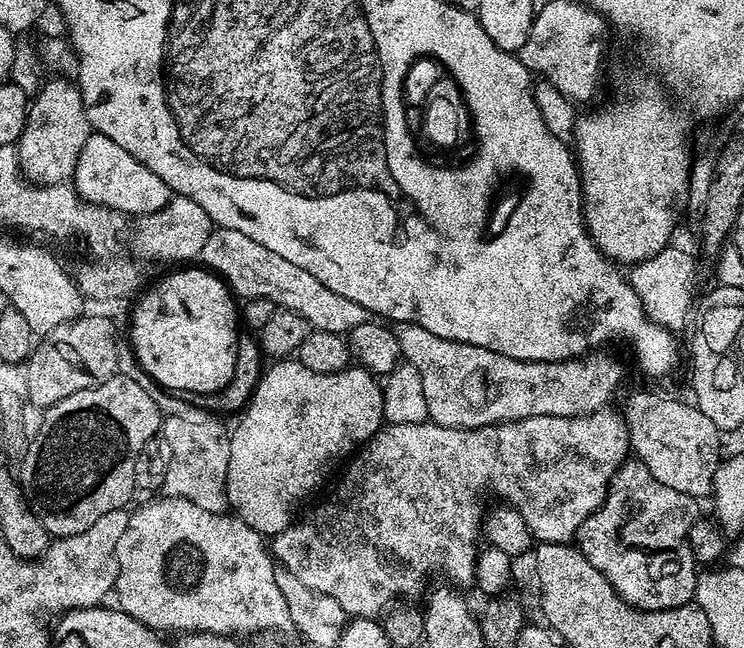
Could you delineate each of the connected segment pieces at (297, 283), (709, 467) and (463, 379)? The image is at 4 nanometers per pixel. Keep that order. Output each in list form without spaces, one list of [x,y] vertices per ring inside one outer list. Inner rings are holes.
[[[217,227],[206,238],[206,246],[202,246],[202,254],[198,257],[203,267],[213,271],[237,297],[249,300],[268,300],[277,308],[288,308],[302,318],[306,318],[309,329],[318,332],[339,332],[347,334],[358,326],[369,323],[370,313],[358,302],[350,302],[343,294],[334,294],[309,274],[294,266],[287,258],[274,254],[274,250],[266,250],[254,238],[246,238],[246,234],[238,234],[238,230]]]
[[[636,392],[628,405],[622,408],[622,415],[628,423],[628,443],[635,459],[643,462],[646,470],[650,470],[650,474],[654,474],[654,478],[658,478],[662,486],[670,486],[687,496],[711,497],[716,467],[722,459],[721,453],[719,454],[722,429],[714,426],[714,422],[710,422],[710,418],[706,418],[706,414],[702,414],[702,410],[695,403],[683,404],[680,400],[659,396],[656,392]]]
[[[401,324],[395,329],[400,355],[422,374],[422,391],[426,394],[428,420],[438,426],[451,428],[481,428],[535,416],[589,416],[599,408],[607,408],[616,392],[616,375],[620,364],[604,354],[589,354],[575,360],[530,362],[506,358],[482,346],[470,346],[457,340],[438,338],[417,324]]]

